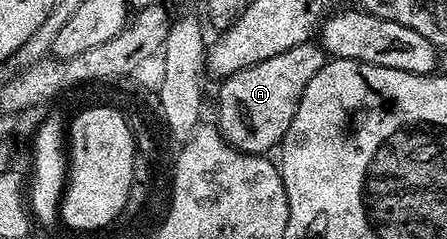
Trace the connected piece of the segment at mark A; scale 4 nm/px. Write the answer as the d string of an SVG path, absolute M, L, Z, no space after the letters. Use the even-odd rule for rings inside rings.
M309 42L282 50L282 54L274 54L274 58L266 58L266 62L238 70L233 76L223 77L214 120L225 142L240 152L255 156L271 153L271 148L273 151L283 140L286 130L290 130L290 122L294 122L294 110L298 110L306 82L310 82L325 63L323 47Z

